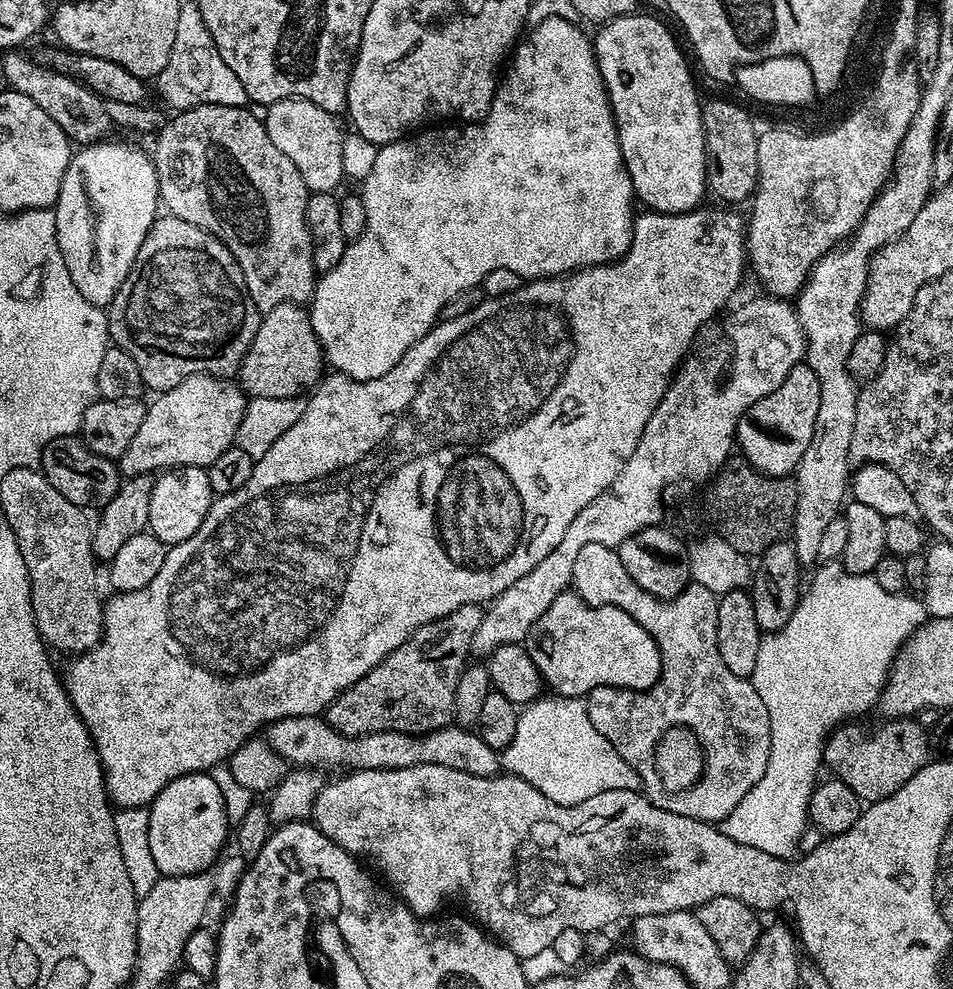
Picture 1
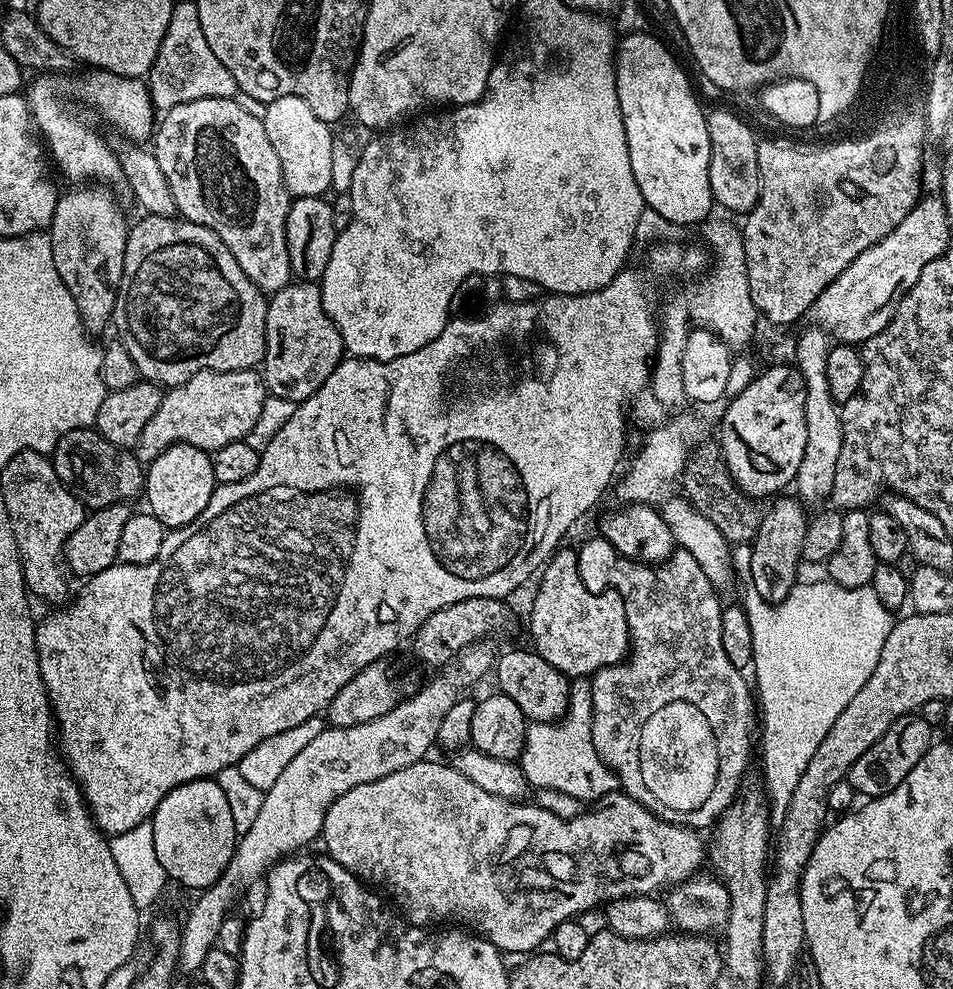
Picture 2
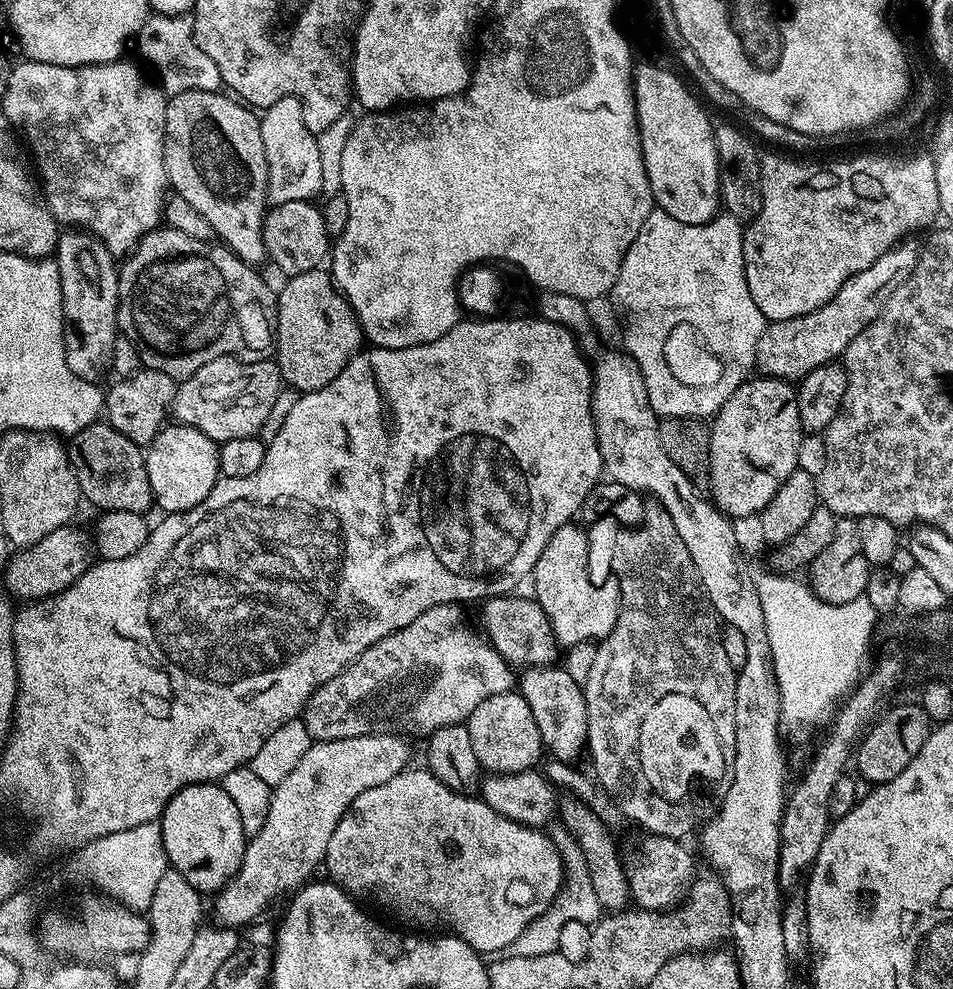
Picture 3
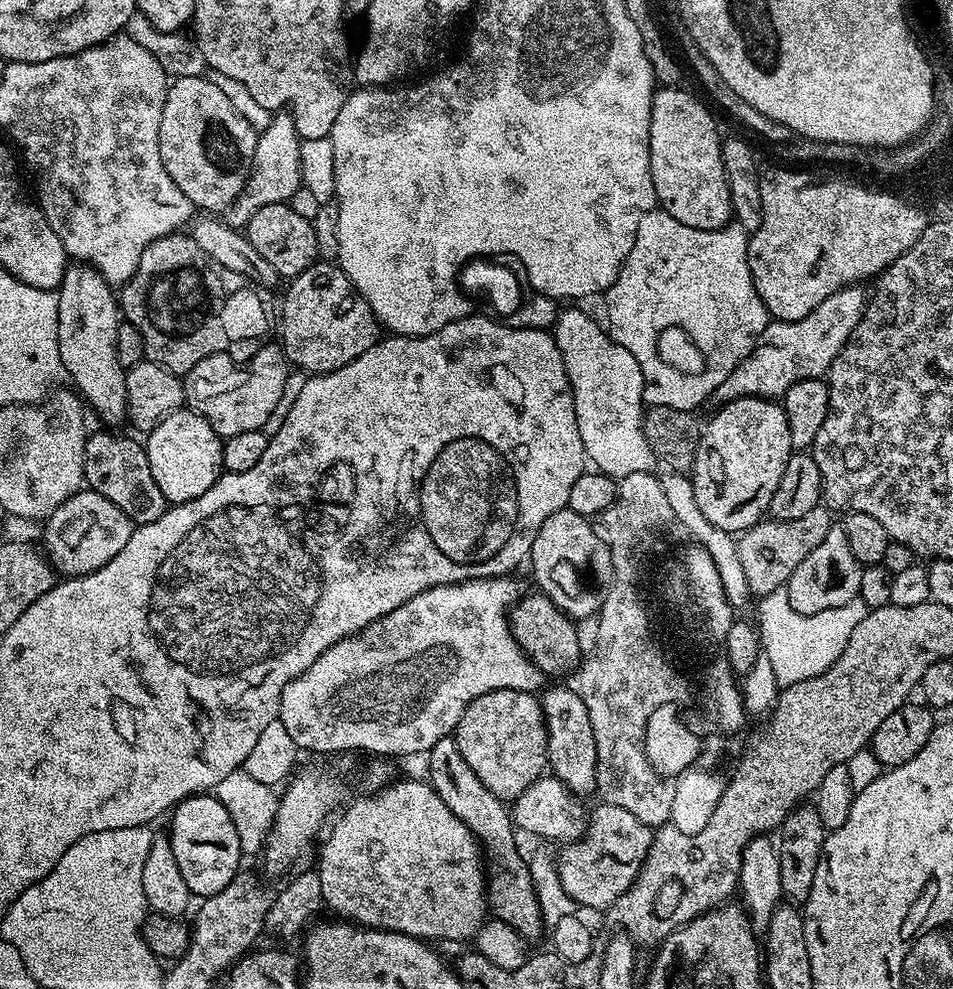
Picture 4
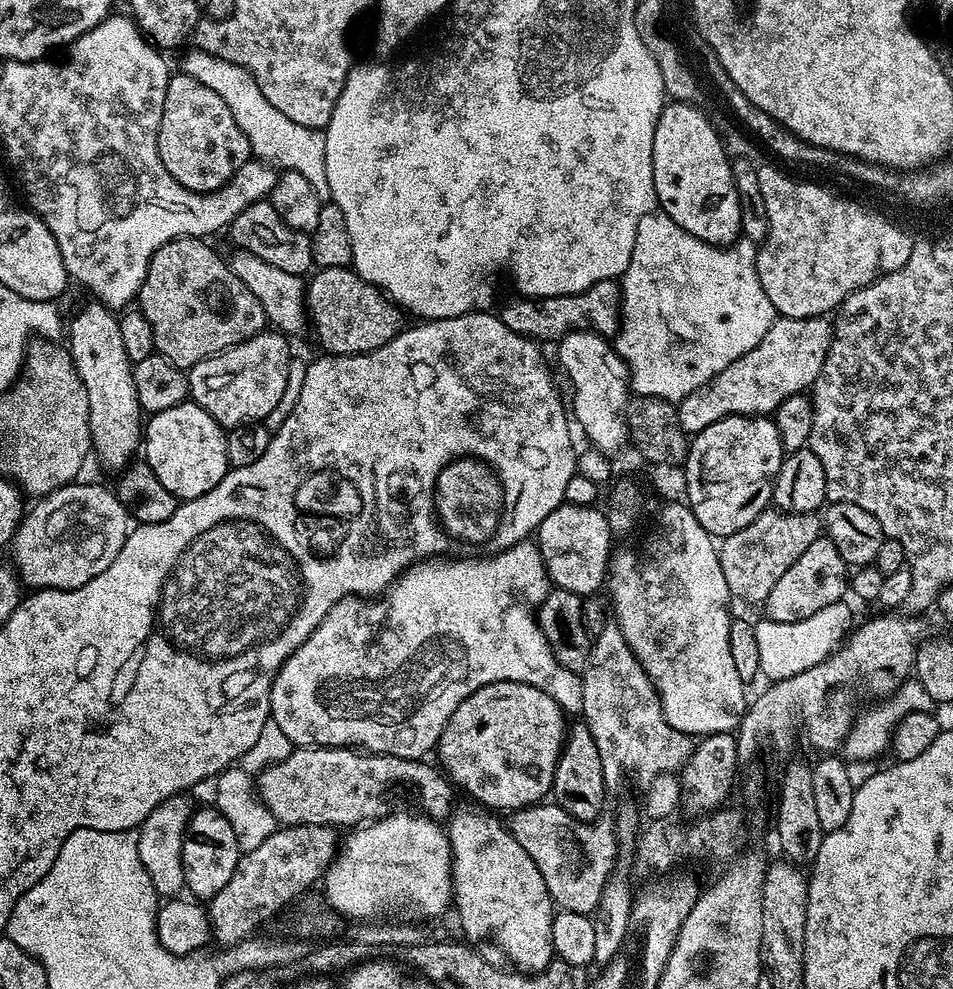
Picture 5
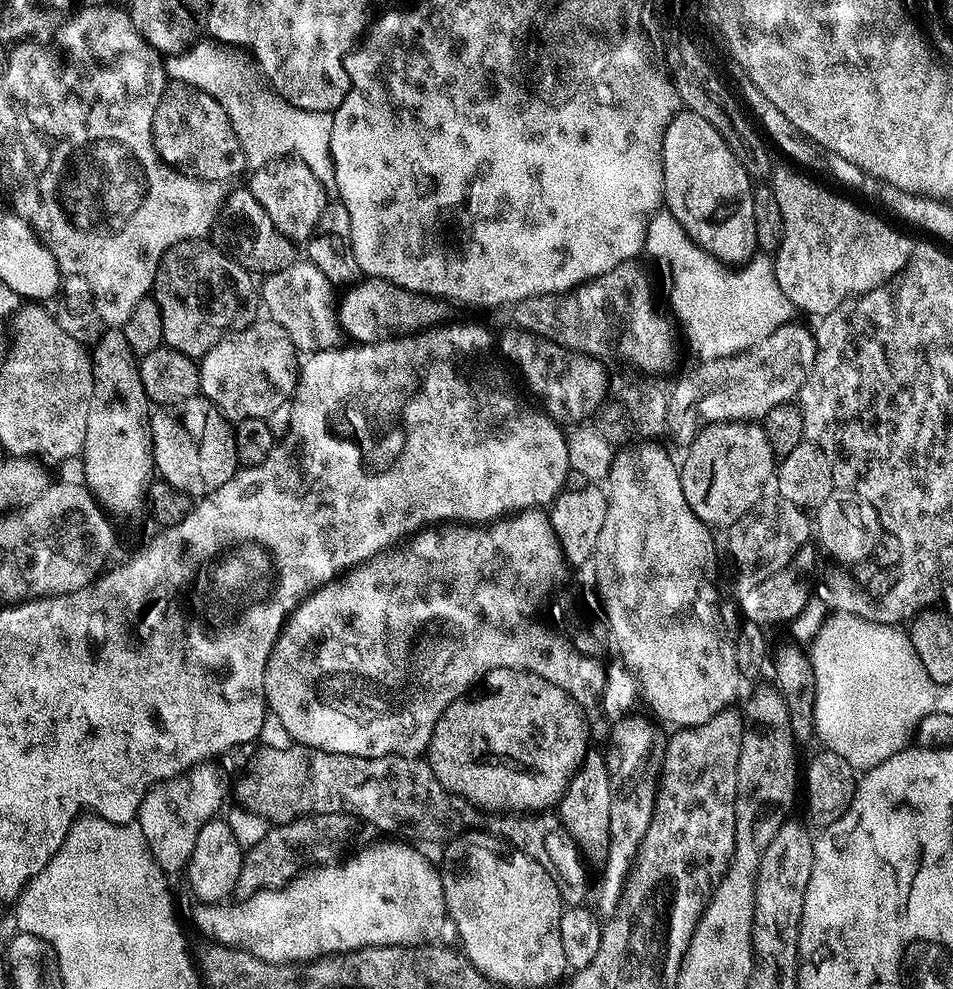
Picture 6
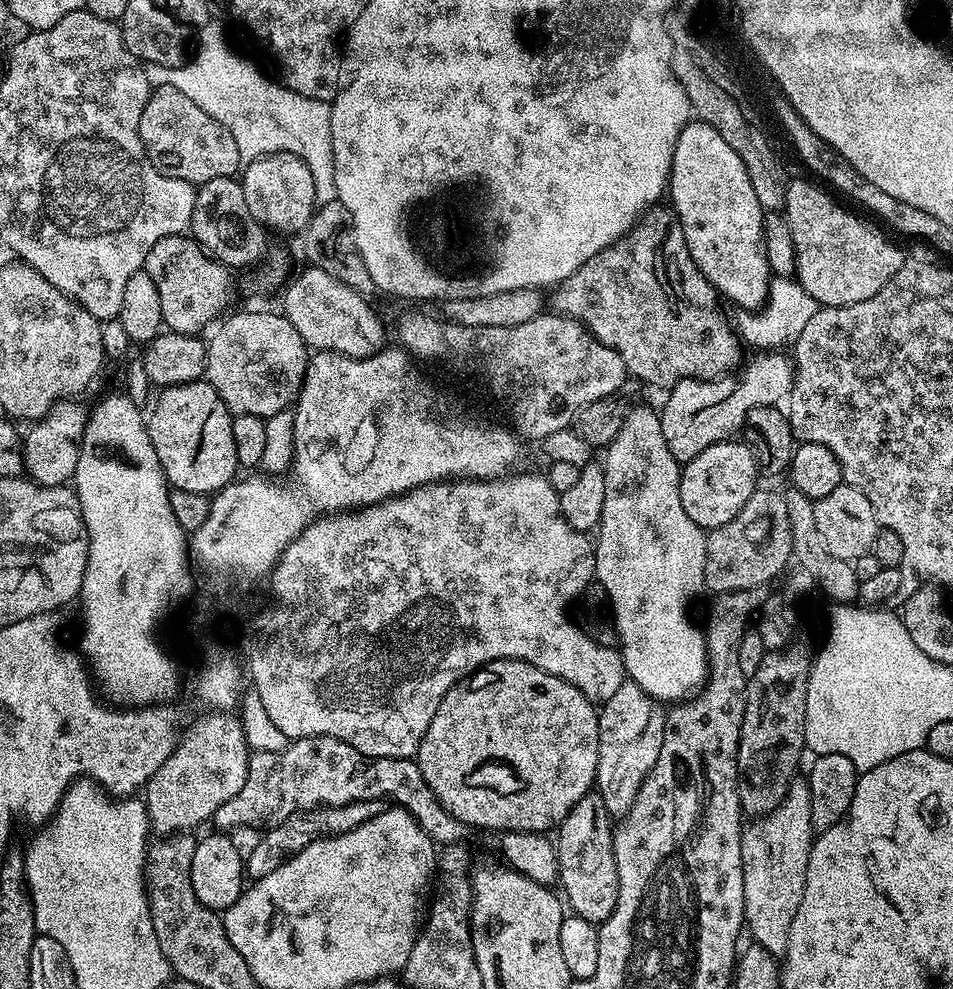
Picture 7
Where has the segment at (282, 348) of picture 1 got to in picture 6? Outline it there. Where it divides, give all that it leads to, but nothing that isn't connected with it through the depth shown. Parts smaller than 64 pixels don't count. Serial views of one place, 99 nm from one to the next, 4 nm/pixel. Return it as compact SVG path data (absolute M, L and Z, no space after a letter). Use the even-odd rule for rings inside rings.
M369 276L351 285L345 296L338 300L340 326L345 337L356 344L377 344L383 340L397 340L400 336L414 336L418 332L429 332L453 319L454 305L450 300L440 300L436 296L423 296L421 292L411 292L394 282L386 282L377 276Z

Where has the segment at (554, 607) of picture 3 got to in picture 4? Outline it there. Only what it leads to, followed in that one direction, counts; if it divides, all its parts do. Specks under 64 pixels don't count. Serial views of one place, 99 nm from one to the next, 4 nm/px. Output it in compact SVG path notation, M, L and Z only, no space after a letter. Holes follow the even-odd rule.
M568 507L563 508L542 522L542 530L538 530L538 538L534 538L532 547L530 565L532 576L540 587L537 589L573 618L595 617L599 613L602 592L592 585L592 572L596 576L602 575L604 568L606 572L606 566L614 559L592 524L595 523L589 517L574 514L574 510Z

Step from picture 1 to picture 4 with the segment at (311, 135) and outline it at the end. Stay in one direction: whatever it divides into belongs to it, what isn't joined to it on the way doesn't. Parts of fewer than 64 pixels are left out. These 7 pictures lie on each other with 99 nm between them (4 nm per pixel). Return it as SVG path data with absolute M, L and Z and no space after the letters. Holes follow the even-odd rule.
M281 110L271 117L267 128L263 129L256 138L256 159L254 167L248 173L248 181L240 196L227 209L226 220L233 228L243 229L262 206L282 204L291 201L291 198L302 187L300 175L300 135L292 124L291 115Z

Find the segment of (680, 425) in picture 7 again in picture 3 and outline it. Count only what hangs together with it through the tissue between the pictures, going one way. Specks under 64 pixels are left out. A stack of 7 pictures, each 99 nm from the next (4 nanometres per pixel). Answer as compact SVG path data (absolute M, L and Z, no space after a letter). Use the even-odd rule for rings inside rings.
M901 242L882 254L878 262L854 274L840 287L838 294L818 310L798 318L769 323L762 338L758 338L755 367L761 368L759 371L765 376L796 382L810 370L843 357L846 346L850 346L850 342L854 342L854 338L858 338L858 334L878 318L890 294L912 273L917 255L917 245Z

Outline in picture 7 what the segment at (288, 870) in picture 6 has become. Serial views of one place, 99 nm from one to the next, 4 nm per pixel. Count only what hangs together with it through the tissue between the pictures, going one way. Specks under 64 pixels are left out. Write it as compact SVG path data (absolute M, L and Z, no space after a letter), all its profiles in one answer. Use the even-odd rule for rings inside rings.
M363 800L357 804L349 804L346 808L318 808L308 815L294 815L286 822L282 822L276 828L269 828L261 835L258 846L254 854L246 862L246 872L252 880L261 880L266 878L266 874L271 874L278 870L291 856L298 854L306 846L310 846L315 840L320 839L322 834L331 834L337 836L343 832L354 830L362 826L370 818L374 818L382 810L382 804L379 800Z

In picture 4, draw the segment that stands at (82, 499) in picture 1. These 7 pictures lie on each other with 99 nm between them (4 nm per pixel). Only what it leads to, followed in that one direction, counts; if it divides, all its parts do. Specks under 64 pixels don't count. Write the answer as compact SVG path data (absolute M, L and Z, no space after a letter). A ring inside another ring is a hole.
M115 431L95 432L89 435L84 443L84 482L91 491L102 494L122 514L132 519L133 525L139 526L158 522L170 505L167 498L158 490L158 482L154 482L154 474L150 474L150 458L147 447L128 436L115 436Z

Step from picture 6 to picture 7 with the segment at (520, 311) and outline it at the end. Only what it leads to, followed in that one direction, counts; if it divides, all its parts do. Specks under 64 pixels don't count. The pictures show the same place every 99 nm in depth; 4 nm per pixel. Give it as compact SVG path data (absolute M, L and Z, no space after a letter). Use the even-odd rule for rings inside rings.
M660 206L649 208L621 240L611 244L606 250L594 254L594 258L582 262L582 266L578 266L578 270L574 270L574 274L570 274L570 278L566 278L562 283L551 289L552 300L550 296L551 311L561 316L568 316L571 320L576 320L591 332L598 343L602 346L610 346L610 350L614 350L618 354L618 358L622 358L629 377L635 378L637 376L642 383L653 384L656 388L664 388L663 390L671 389L672 385L679 382L679 380L717 380L719 376L729 375L733 370L739 368L742 363L742 357L740 357L742 341L734 331L729 317L727 320L720 313L721 301L718 299L718 293L712 287L711 282L698 270L698 266L686 246L686 238L682 234L682 226L680 221L676 219L675 211L667 211L663 212Z

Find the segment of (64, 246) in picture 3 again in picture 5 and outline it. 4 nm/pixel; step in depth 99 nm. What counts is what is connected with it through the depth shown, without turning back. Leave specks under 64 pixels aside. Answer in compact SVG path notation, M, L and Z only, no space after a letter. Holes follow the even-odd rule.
M99 302L91 303L82 305L76 317L69 324L67 321L66 347L90 402L92 452L106 467L123 470L142 444L142 409L134 390L133 363L122 343L119 319L113 309Z

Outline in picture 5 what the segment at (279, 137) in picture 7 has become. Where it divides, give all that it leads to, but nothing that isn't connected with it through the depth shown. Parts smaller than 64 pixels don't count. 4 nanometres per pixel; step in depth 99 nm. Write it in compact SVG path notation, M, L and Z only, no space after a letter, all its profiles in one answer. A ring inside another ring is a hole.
M193 50L184 56L182 72L183 75L198 78L202 86L210 86L210 90L214 90L214 94L218 94L218 98L230 106L230 114L234 114L234 122L238 122L242 134L246 134L251 155L255 159L302 174L322 202L331 201L330 186L326 182L323 131L298 126L298 122L290 122L282 110L274 110L274 106L266 102L266 94L262 94L258 82L254 82L252 75L234 62L226 62L209 52Z

